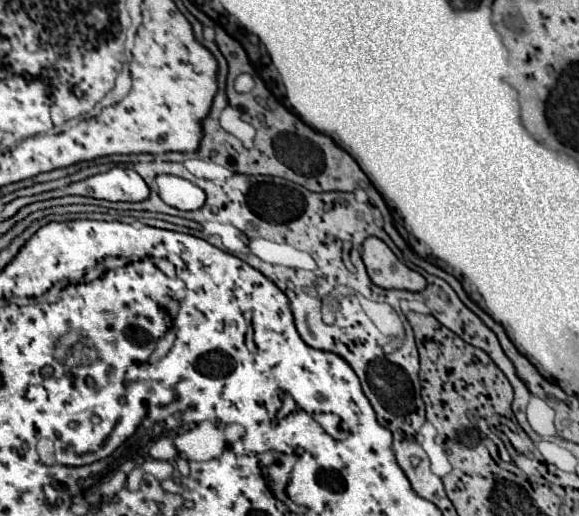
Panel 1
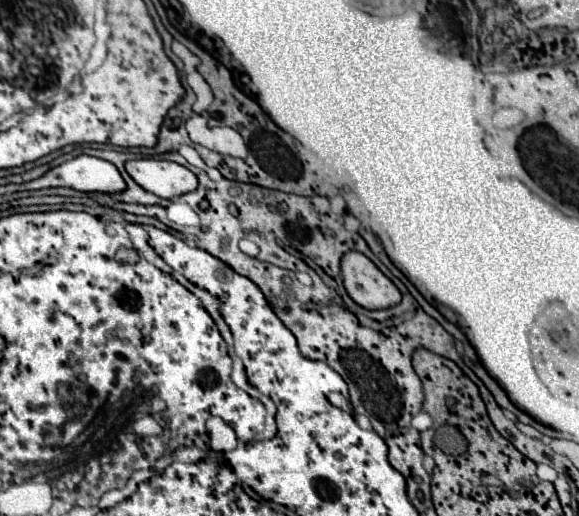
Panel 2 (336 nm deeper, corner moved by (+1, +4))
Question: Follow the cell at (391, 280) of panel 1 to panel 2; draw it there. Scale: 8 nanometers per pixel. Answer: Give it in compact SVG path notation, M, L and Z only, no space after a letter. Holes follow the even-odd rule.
M348 251L340 259L340 271L346 293L364 309L388 309L402 299L396 285L366 255L358 251Z

